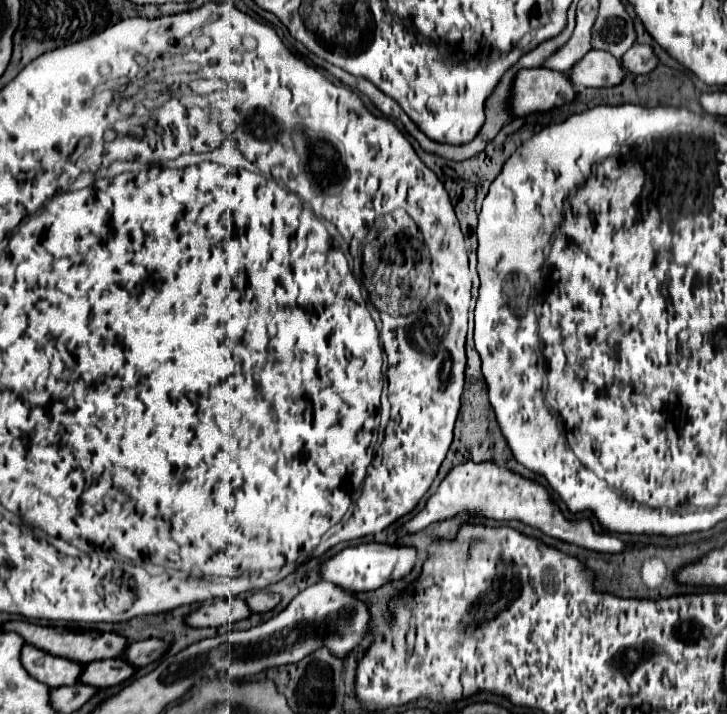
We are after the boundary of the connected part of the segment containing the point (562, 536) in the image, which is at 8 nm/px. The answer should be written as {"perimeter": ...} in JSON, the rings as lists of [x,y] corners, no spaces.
{"perimeter":[[[465,462],[457,468],[453,468],[447,478],[441,482],[437,492],[427,500],[427,506],[407,524],[403,524],[401,530],[405,532],[419,532],[427,528],[433,522],[449,520],[457,514],[469,514],[473,518],[491,518],[491,520],[519,520],[531,528],[541,530],[547,536],[559,538],[563,542],[597,550],[597,552],[623,552],[627,546],[609,534],[597,534],[589,520],[565,520],[561,510],[551,502],[549,492],[535,480],[521,478],[519,474],[505,470],[501,466],[495,466],[491,462],[473,464]]]}

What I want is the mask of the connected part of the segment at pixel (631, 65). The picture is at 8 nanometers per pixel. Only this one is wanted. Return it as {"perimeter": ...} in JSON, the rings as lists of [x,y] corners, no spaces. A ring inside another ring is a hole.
{"perimeter":[[[635,44],[633,48],[629,48],[625,52],[621,62],[625,64],[627,72],[631,72],[631,74],[649,74],[651,70],[657,68],[659,58],[657,58],[657,54],[653,52],[651,46]]]}

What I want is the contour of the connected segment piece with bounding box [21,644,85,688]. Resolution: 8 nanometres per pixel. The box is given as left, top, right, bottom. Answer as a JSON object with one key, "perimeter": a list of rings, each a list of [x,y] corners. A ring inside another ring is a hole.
{"perimeter":[[[31,644],[23,646],[21,662],[33,678],[49,684],[51,688],[75,686],[83,674],[83,668],[85,668],[79,662],[53,656],[41,648],[31,646]]]}

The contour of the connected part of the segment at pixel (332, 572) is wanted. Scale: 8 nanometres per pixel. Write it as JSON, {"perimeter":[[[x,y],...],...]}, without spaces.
{"perimeter":[[[385,542],[359,544],[353,548],[345,548],[337,556],[323,562],[321,580],[329,580],[333,584],[347,586],[347,590],[353,590],[353,592],[377,590],[383,584],[409,576],[411,570],[415,568],[415,560],[417,560],[417,552],[413,546],[399,546],[399,544],[385,544]]]}

